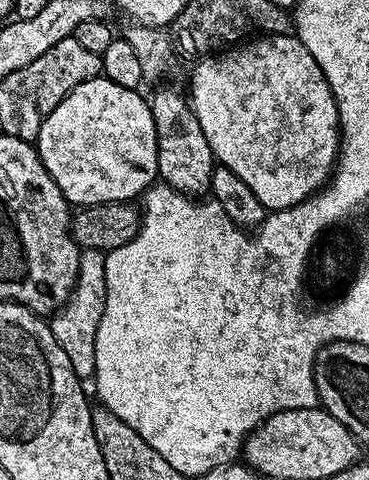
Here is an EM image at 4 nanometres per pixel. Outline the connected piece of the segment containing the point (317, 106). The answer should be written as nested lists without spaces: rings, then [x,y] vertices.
[[[294,34],[259,35],[250,41],[240,42],[218,53],[208,53],[196,63],[199,64],[191,71],[189,102],[201,125],[201,133],[205,133],[205,141],[209,141],[209,149],[215,154],[216,160],[222,166],[233,169],[233,173],[237,173],[237,177],[241,177],[241,181],[245,181],[245,185],[249,185],[249,189],[257,193],[257,201],[261,201],[261,205],[265,205],[268,212],[284,211],[299,203],[304,203],[330,180],[337,166],[341,142],[337,101],[329,89],[329,81],[325,81],[325,73],[321,73],[321,65],[313,61],[313,53],[309,53],[309,49],[305,49],[305,45],[301,45],[301,41]]]

